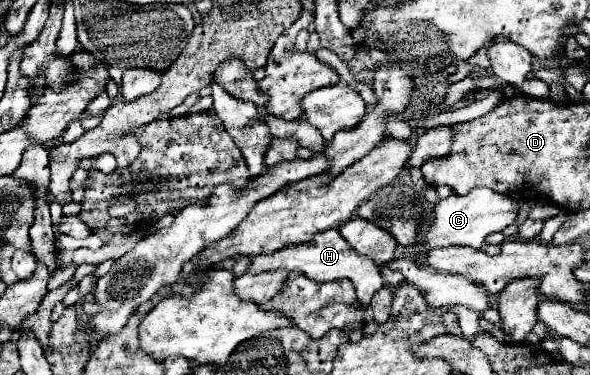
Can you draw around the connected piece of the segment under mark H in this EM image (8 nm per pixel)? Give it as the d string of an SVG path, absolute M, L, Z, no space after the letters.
M339 230L319 232L319 234L315 234L315 238L311 238L311 242L285 246L283 250L277 250L273 254L252 256L248 272L257 275L259 272L271 272L271 270L281 270L281 268L289 270L289 272L301 272L317 282L335 280L335 278L349 278L353 282L357 298L363 306L369 306L373 292L383 286L383 276L381 276L379 266L373 260L369 260L367 256L355 254L351 250L351 246L341 238Z

